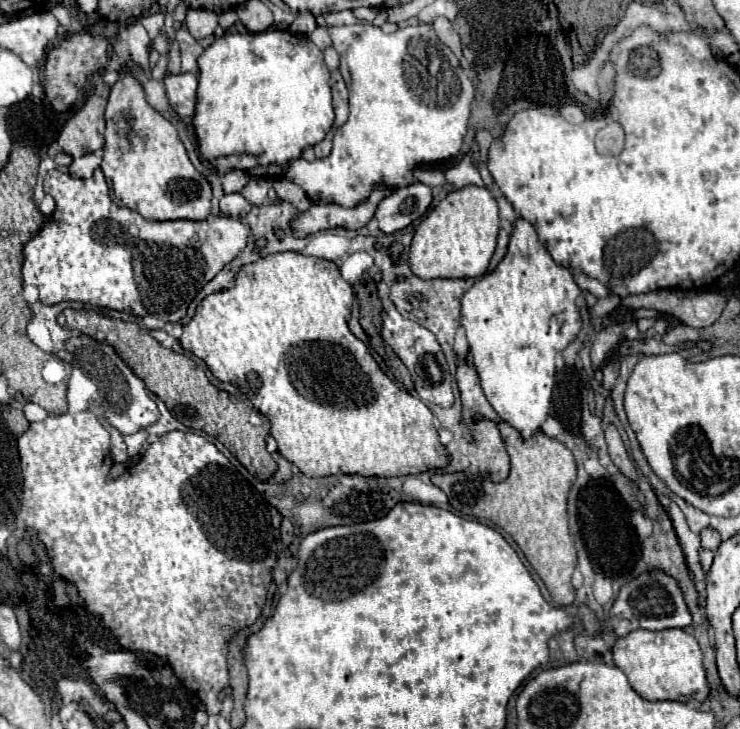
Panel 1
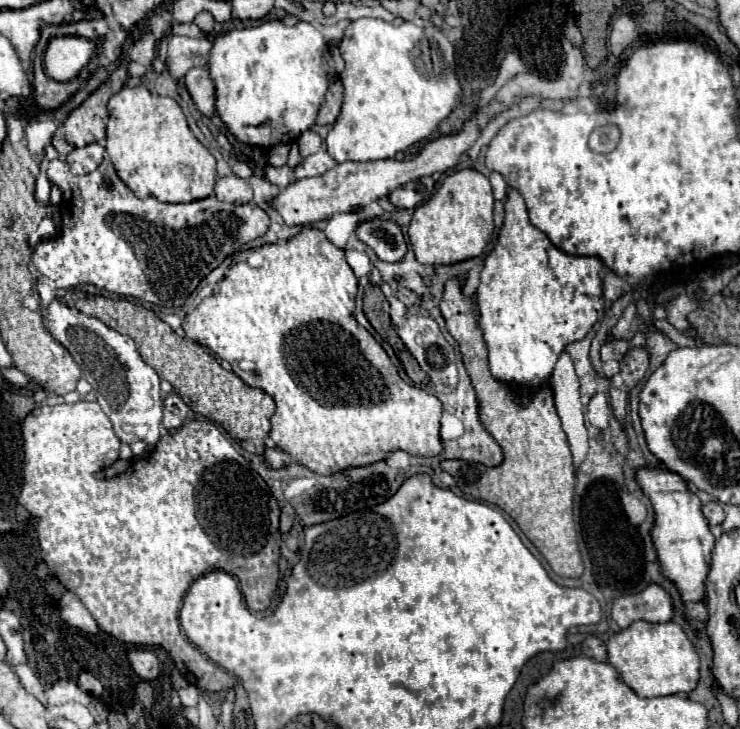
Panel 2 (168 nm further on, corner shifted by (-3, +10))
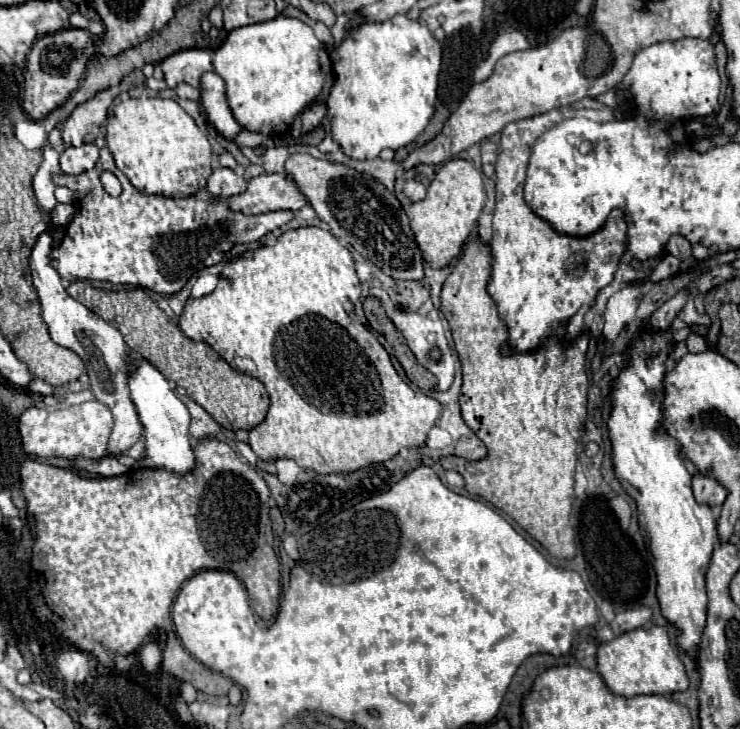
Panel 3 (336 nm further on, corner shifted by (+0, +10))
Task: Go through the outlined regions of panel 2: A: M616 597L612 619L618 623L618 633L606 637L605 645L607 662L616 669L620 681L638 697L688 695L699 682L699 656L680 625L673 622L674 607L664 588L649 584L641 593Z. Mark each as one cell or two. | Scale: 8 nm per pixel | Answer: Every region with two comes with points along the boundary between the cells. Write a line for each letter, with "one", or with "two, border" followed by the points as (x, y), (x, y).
A: two, border (672, 620), (665, 622), (633, 620), (626, 627), (618, 629)

